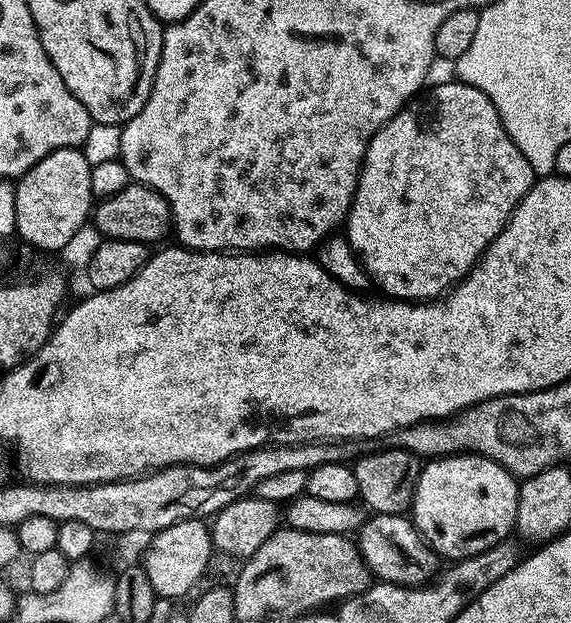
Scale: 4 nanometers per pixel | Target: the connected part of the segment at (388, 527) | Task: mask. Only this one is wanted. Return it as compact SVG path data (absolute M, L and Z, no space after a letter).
M404 514L399 516L369 515L359 530L358 543L360 553L368 563L368 569L380 582L424 586L437 575L436 567L442 564L441 557L437 556L436 551L424 539L424 535Z

